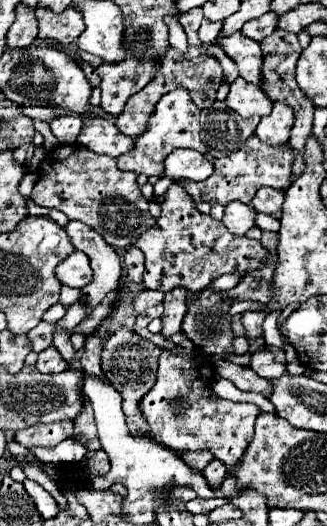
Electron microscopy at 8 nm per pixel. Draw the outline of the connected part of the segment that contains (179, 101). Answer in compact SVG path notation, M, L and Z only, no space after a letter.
M183 87L163 95L157 105L155 105L155 111L151 113L149 117L149 123L147 123L147 129L135 137L135 145L129 153L117 157L117 165L121 171L133 171L133 173L145 173L145 175L163 175L163 161L167 157L167 153L171 153L171 149L179 149L179 147L185 147L185 149L195 149L199 151L201 155L207 157L207 161L215 161L211 157L211 153L207 153L207 147L201 143L201 137L199 137L199 113L201 109L193 103L193 99L189 97L189 91L185 91Z

